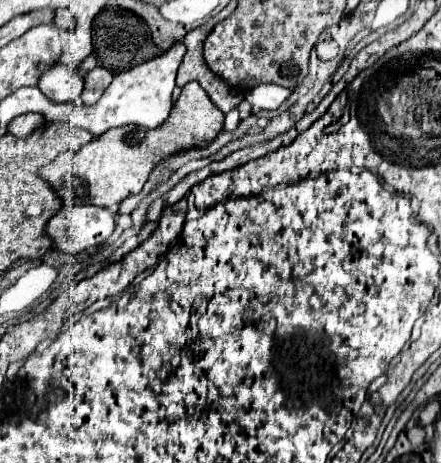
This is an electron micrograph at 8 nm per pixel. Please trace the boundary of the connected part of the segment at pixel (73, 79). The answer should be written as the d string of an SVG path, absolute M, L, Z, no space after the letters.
M53 65L39 81L41 93L53 103L73 103L83 91L85 79L69 65Z

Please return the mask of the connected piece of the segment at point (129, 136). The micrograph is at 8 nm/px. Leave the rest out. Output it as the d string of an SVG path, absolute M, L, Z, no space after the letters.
M187 83L169 119L157 129L143 129L139 125L127 125L111 129L81 147L69 161L67 151L55 161L41 169L41 177L51 183L51 187L63 197L67 205L95 205L95 207L115 207L123 199L137 195L151 171L167 161L169 157L187 151L207 147L223 129L225 115L209 99L199 83Z

